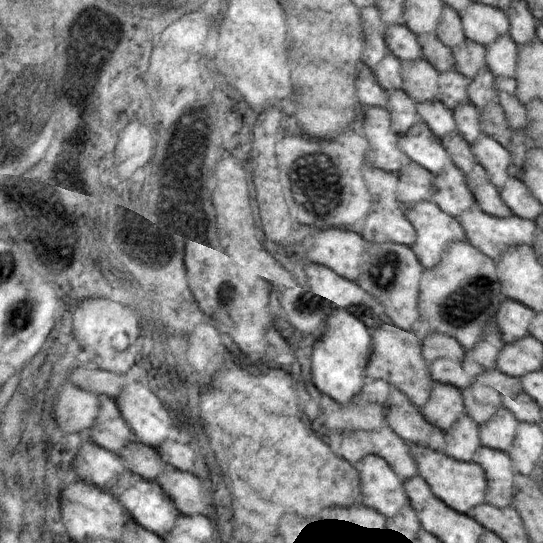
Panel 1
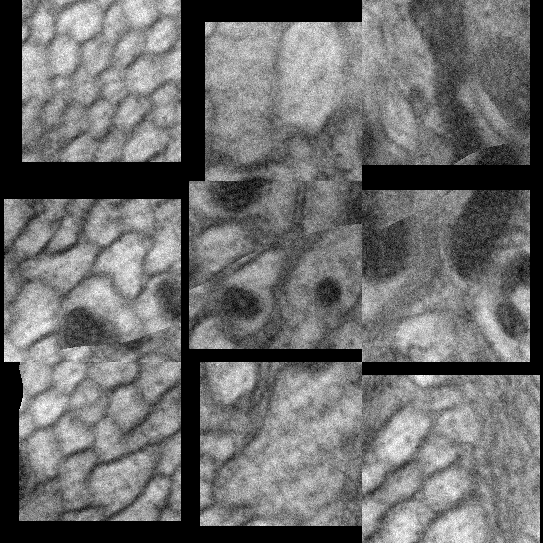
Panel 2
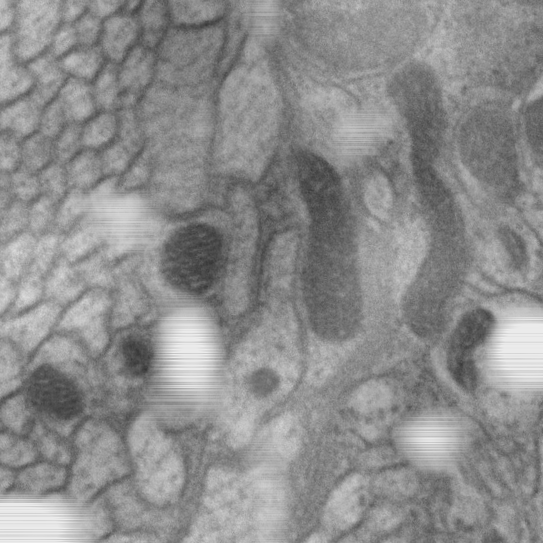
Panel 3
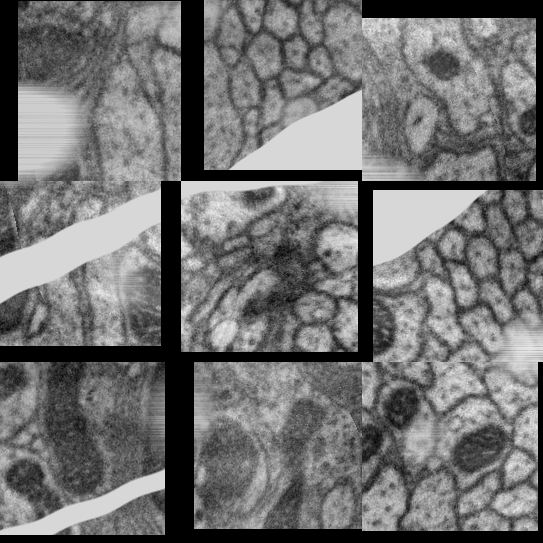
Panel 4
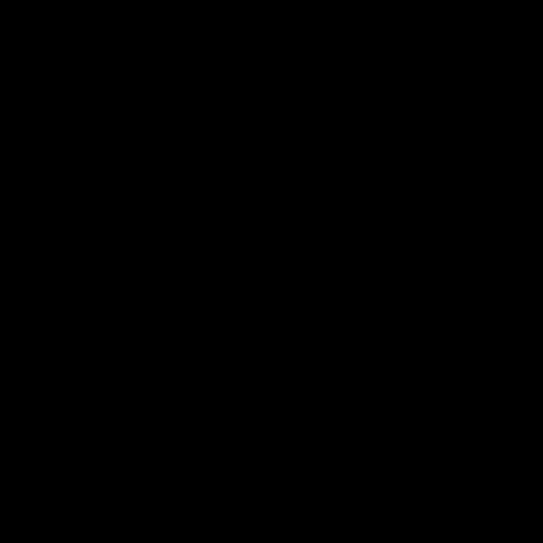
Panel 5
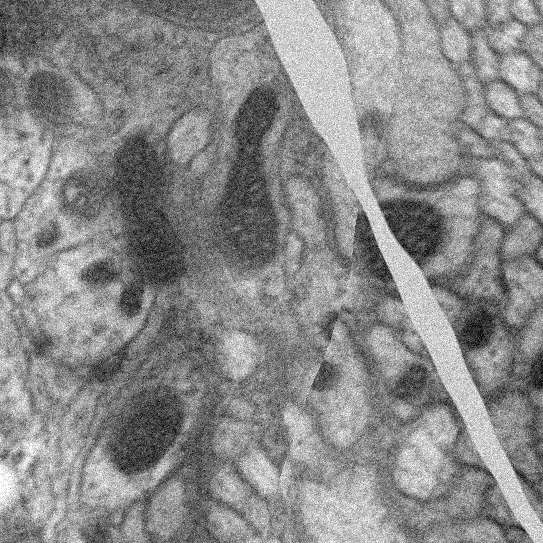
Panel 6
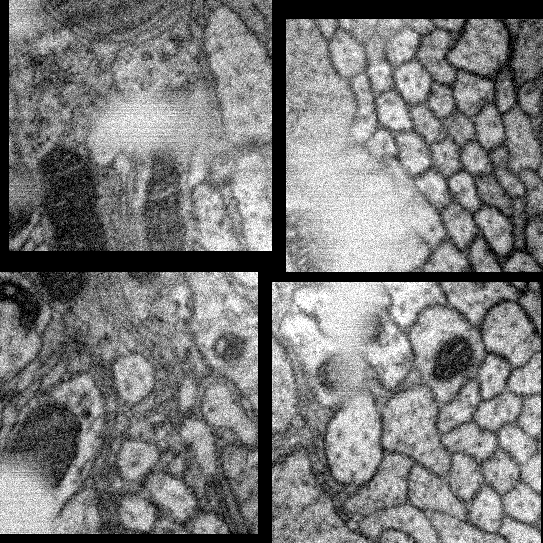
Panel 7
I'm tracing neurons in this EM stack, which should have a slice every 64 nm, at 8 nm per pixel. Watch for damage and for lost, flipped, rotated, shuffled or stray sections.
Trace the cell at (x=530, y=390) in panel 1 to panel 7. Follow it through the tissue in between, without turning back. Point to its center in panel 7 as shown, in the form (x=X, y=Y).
(x=520, y=446)

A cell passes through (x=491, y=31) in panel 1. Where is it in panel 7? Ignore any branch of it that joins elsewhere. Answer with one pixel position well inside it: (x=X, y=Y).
(x=471, y=93)

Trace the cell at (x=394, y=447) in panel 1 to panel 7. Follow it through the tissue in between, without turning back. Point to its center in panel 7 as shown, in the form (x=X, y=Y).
(x=405, y=517)

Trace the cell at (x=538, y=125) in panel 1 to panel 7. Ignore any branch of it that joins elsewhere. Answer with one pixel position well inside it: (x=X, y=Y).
(x=540, y=199)

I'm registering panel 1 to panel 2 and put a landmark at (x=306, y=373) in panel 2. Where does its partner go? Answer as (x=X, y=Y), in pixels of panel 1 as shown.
(x=266, y=379)

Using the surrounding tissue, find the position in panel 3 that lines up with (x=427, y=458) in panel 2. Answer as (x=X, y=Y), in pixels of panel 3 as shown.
(x=382, y=516)

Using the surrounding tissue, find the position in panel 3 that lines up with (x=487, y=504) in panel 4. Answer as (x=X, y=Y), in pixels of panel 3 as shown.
(x=36, y=457)

